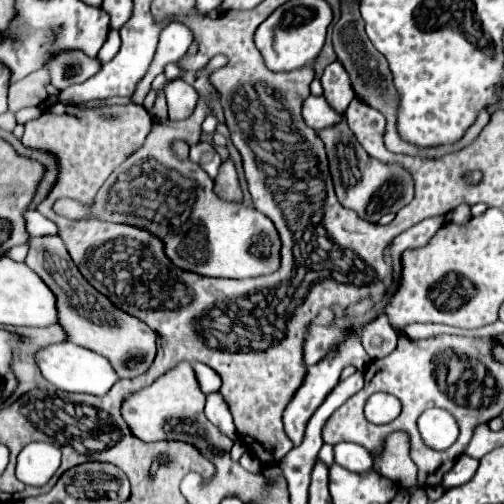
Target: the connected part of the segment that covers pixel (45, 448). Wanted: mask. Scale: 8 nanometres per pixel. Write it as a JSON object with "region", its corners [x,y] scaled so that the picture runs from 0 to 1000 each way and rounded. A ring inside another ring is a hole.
{"region":[[[60,877],[32,921],[32,948],[56,964],[87,964],[119,925],[119,889],[99,877]]]}

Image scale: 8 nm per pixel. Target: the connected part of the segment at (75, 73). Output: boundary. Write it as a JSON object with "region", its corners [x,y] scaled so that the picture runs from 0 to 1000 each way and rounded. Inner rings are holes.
{"region":[[[159,99],[115,103],[99,111],[87,131],[99,143],[99,167],[115,179],[131,179],[143,167],[163,167],[202,135],[194,115],[179,115]]]}

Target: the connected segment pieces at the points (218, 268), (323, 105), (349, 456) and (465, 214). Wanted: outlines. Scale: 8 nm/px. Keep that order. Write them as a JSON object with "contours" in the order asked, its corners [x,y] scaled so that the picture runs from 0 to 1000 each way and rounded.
{"contours":[[[[425,179],[421,187],[393,187],[393,206],[389,206],[389,218],[381,222],[377,234],[369,234],[361,242],[341,242],[341,238],[310,242],[290,286],[274,302],[266,302],[246,325],[238,325],[222,341],[222,349],[206,361],[183,413],[171,413],[151,397],[127,393],[127,397],[111,401],[107,417],[123,421],[127,429],[139,429],[139,433],[163,433],[171,421],[190,421],[202,437],[294,452],[298,460],[306,460],[310,468],[317,468],[325,476],[333,512],[353,532],[365,532],[373,540],[429,548],[429,552],[472,552],[472,556],[540,544],[544,532],[556,532],[556,488],[560,488],[544,440],[504,413],[488,413],[480,405],[460,405],[460,401],[444,401],[444,397],[429,393],[421,381],[421,353],[393,325],[385,325],[377,317],[353,317],[337,302],[341,278],[365,278],[373,286],[393,282],[397,278],[397,246],[405,242],[405,234],[417,222],[429,230],[435,244],[446,242],[433,179]]],[[[611,190],[611,198],[603,198],[599,230],[603,230],[607,246],[623,258],[659,254],[659,250],[675,246],[675,238],[679,238],[679,226],[659,218],[643,190]]],[[[698,877],[667,881],[663,885],[663,909],[667,909],[667,921],[690,929],[694,937],[710,937],[710,940],[734,937],[742,925],[734,897],[722,885],[706,885]]],[[[917,405],[891,421],[885,427],[885,442],[899,442],[909,446],[925,444],[937,433],[933,409],[927,405]]]]}

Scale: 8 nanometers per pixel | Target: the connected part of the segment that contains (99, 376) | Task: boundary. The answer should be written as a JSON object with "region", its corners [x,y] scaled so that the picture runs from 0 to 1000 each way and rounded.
{"region":[[[131,679],[131,683],[107,683],[71,702],[71,722],[83,734],[87,750],[107,762],[111,770],[127,778],[151,778],[151,782],[183,782],[183,786],[206,786],[234,754],[226,726],[214,710],[206,710],[194,698],[183,698],[175,690],[163,690],[155,683]]]}

